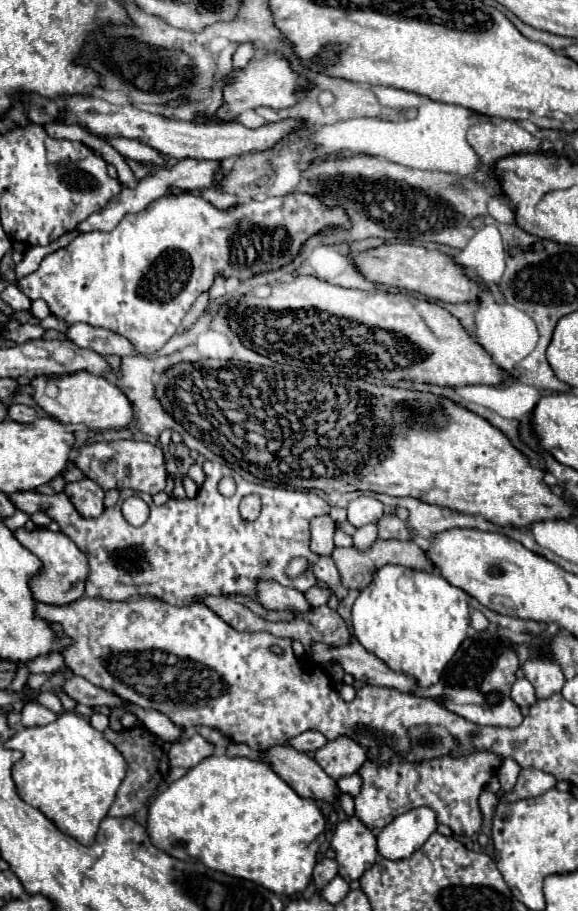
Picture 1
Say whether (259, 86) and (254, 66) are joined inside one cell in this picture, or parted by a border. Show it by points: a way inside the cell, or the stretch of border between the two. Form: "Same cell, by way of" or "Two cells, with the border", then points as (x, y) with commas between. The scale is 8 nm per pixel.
Same cell, by way of (258, 75)

